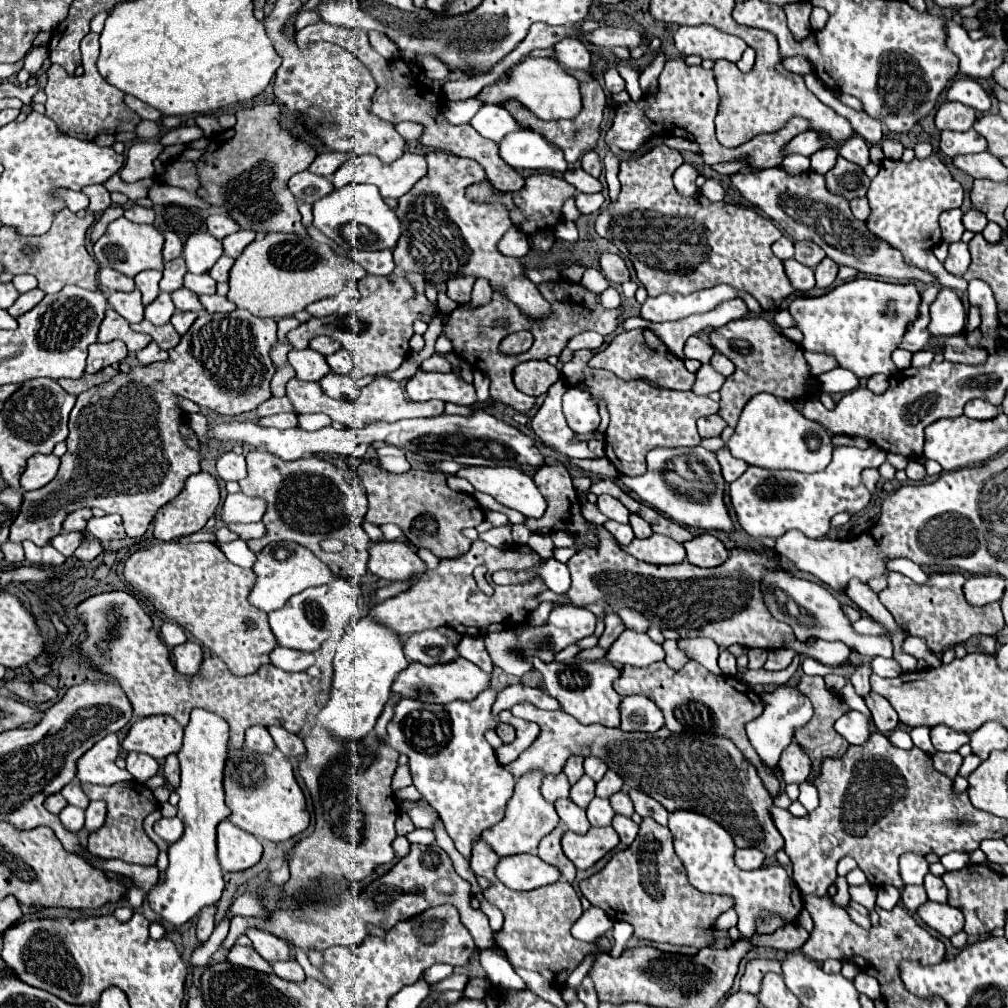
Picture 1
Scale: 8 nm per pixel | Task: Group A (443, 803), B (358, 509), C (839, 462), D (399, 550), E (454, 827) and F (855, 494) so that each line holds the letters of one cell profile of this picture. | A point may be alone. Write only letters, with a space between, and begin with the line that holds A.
A E
B
C F
D

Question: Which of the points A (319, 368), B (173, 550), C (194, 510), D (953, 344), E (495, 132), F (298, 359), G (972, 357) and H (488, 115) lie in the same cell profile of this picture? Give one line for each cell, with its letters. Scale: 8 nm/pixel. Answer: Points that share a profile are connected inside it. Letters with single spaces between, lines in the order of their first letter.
A F
B
C
D G
E H

